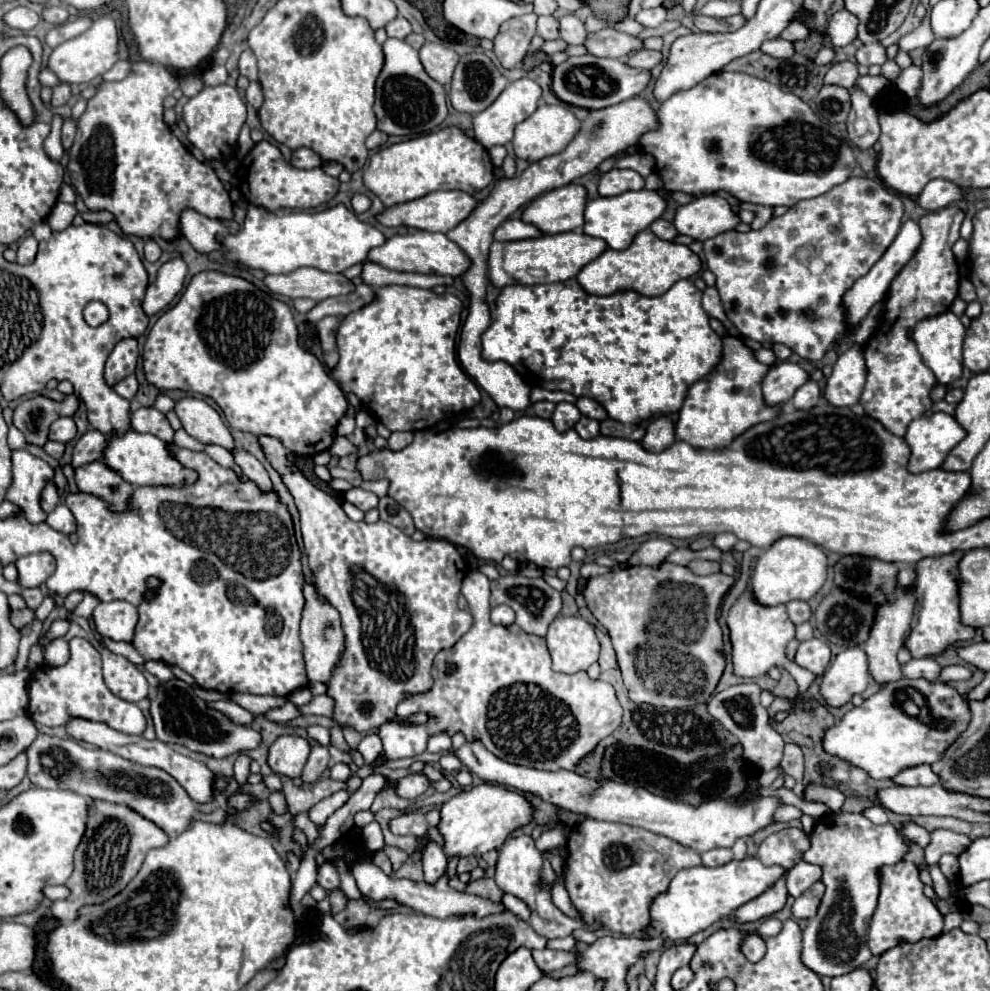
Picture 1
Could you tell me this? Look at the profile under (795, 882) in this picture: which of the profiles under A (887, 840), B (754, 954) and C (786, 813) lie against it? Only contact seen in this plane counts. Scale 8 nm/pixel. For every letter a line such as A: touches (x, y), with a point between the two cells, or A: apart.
A: touches (816, 865)
B: apart
C: apart

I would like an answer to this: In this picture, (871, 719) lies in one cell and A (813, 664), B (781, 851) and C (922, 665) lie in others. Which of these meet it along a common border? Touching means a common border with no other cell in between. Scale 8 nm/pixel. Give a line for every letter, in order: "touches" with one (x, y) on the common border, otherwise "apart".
A: apart
B: apart
C: touches (920, 677)

